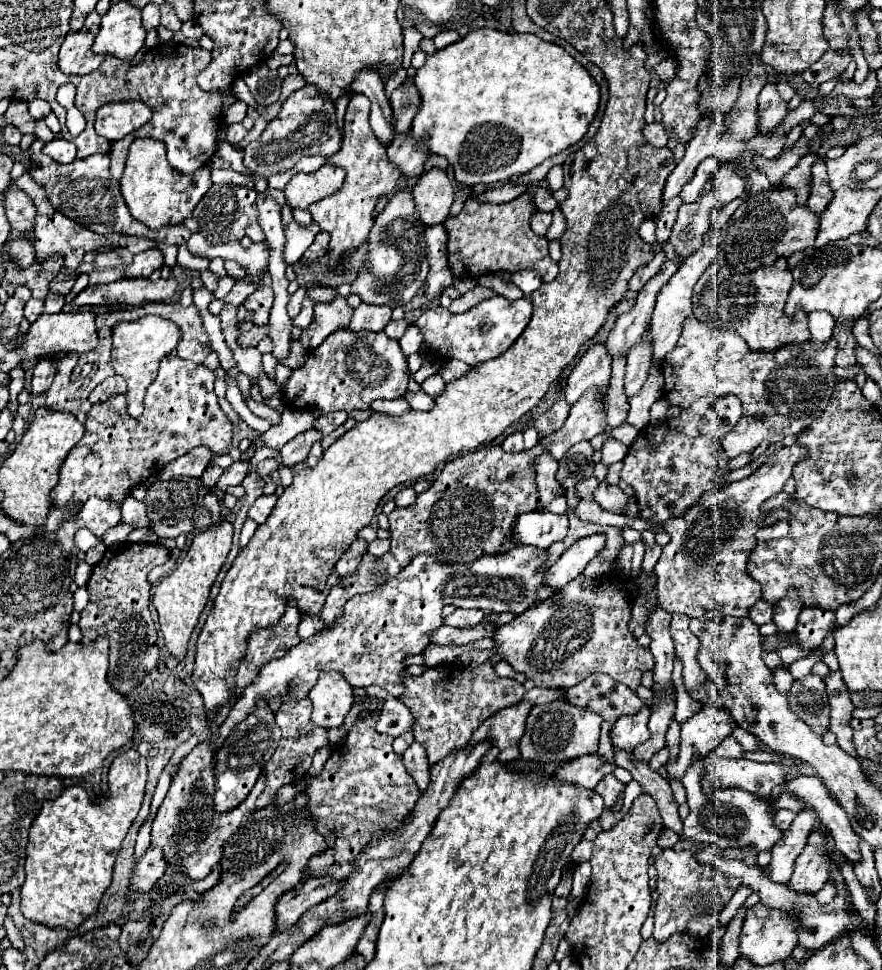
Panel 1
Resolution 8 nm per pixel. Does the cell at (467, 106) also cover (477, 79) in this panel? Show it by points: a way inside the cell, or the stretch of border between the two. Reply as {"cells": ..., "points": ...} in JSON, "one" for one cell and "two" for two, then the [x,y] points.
{"cells":"one","points":[[471,93]]}

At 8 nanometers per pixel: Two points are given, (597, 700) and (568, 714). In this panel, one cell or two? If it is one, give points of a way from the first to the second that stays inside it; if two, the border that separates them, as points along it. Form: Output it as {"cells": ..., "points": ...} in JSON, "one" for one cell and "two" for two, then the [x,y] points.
{"cells":"two","points":[[562,700],[585,709],[592,709],[603,717],[597,754]]}

